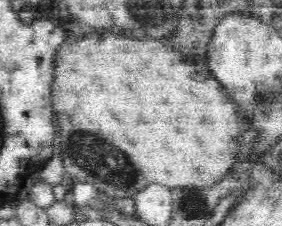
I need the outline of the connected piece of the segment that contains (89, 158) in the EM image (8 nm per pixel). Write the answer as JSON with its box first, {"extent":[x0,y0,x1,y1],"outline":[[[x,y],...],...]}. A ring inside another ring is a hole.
{"extent":[50,28,244,196],"outline":[[[81,28],[77,34],[72,31],[66,31],[62,42],[56,46],[56,50],[52,54],[52,84],[50,89],[50,99],[52,99],[52,108],[58,118],[58,125],[61,127],[58,134],[56,148],[57,154],[61,156],[62,164],[66,176],[74,172],[68,168],[68,162],[76,162],[80,170],[76,176],[84,176],[82,180],[88,182],[96,190],[103,191],[108,195],[114,196],[135,196],[144,186],[151,183],[159,183],[173,187],[202,187],[204,182],[218,182],[220,178],[224,178],[224,174],[230,170],[234,156],[238,152],[238,144],[232,138],[238,136],[244,130],[244,124],[240,122],[240,118],[236,118],[236,109],[228,99],[224,98],[220,85],[208,71],[204,57],[197,55],[183,55],[171,48],[171,45],[164,40],[142,40],[136,39],[129,34],[128,31],[121,35],[113,34],[109,28],[104,30],[96,30],[95,28]]]}

